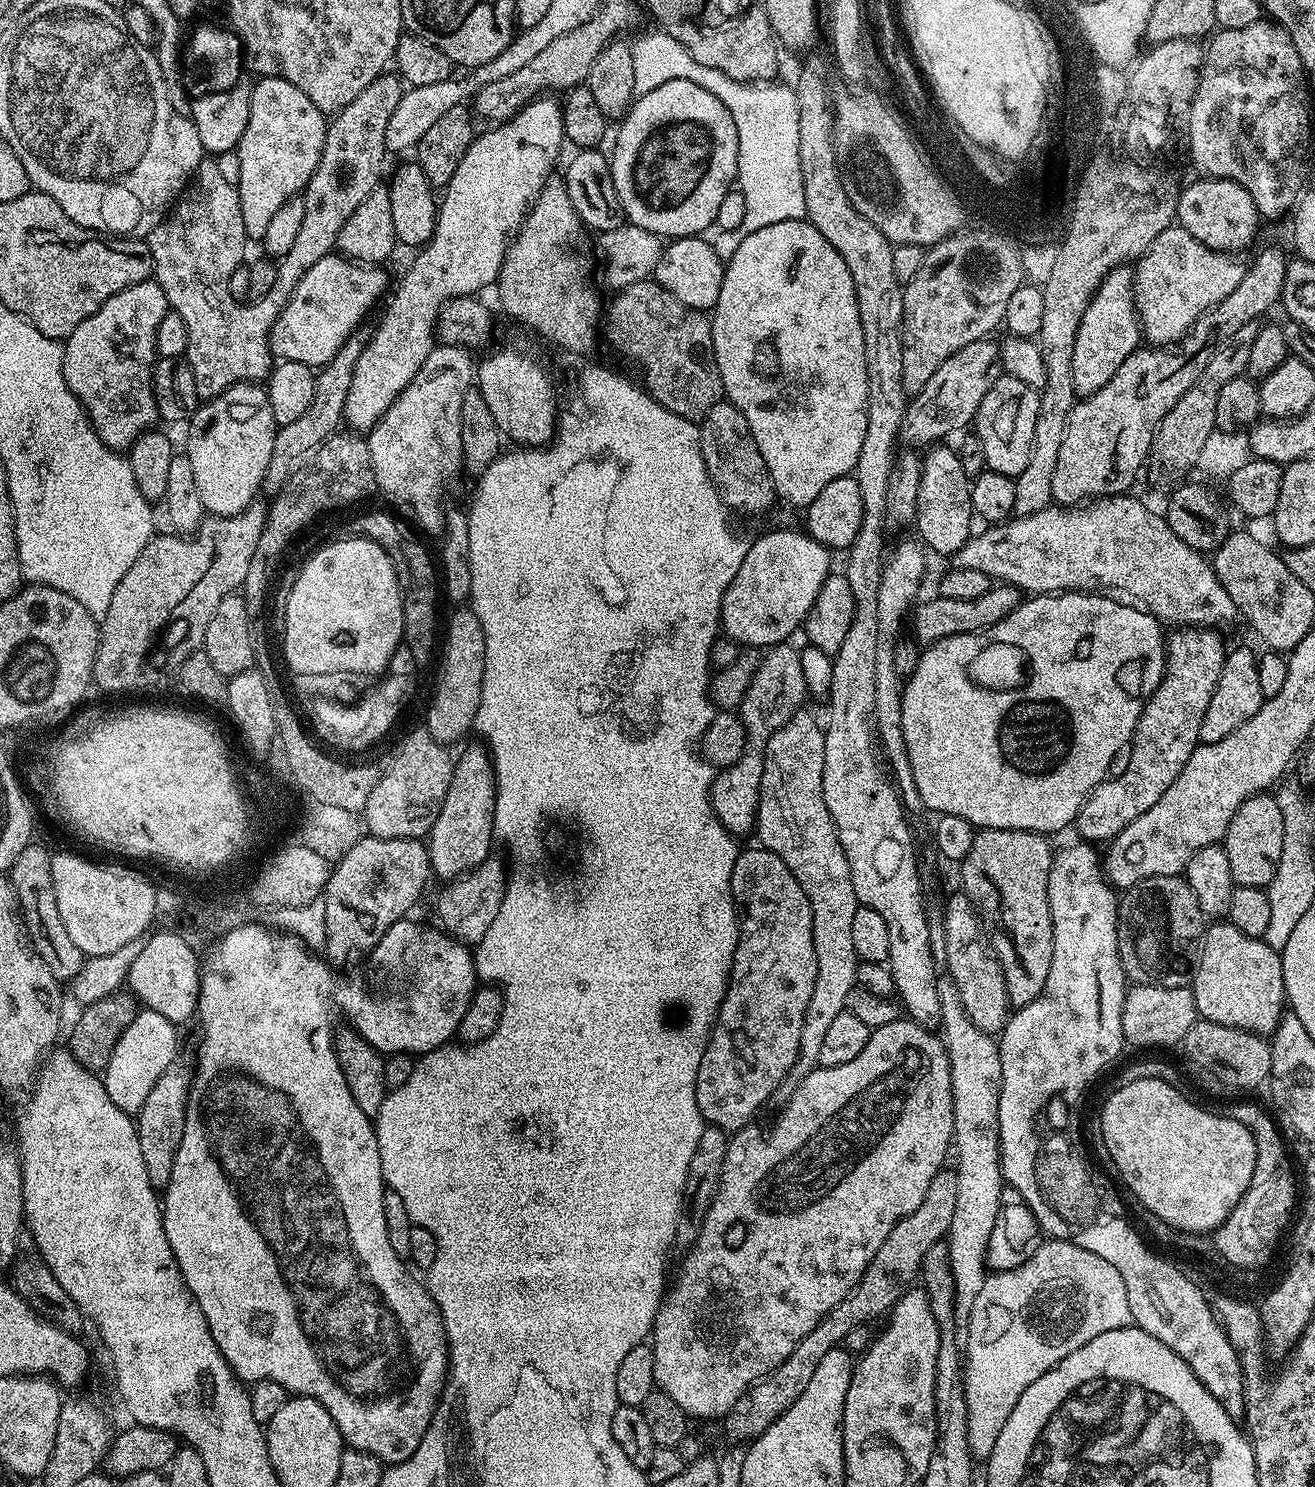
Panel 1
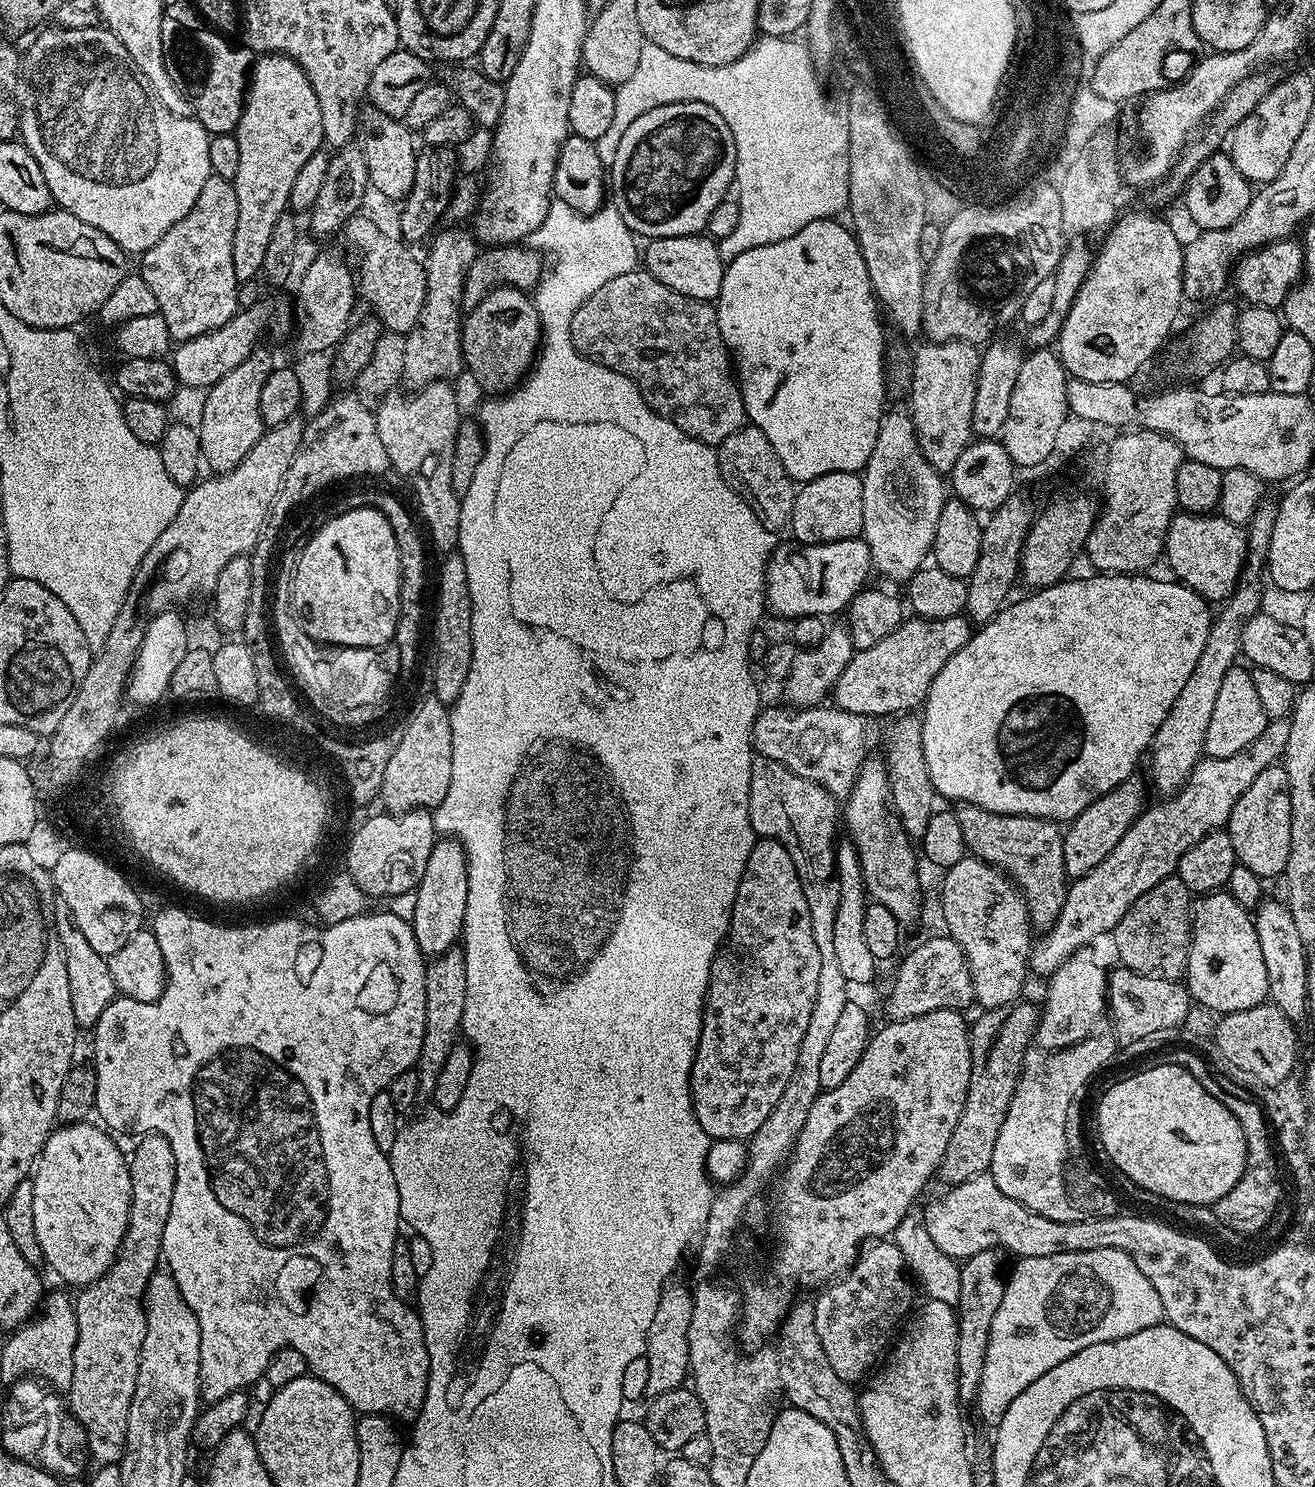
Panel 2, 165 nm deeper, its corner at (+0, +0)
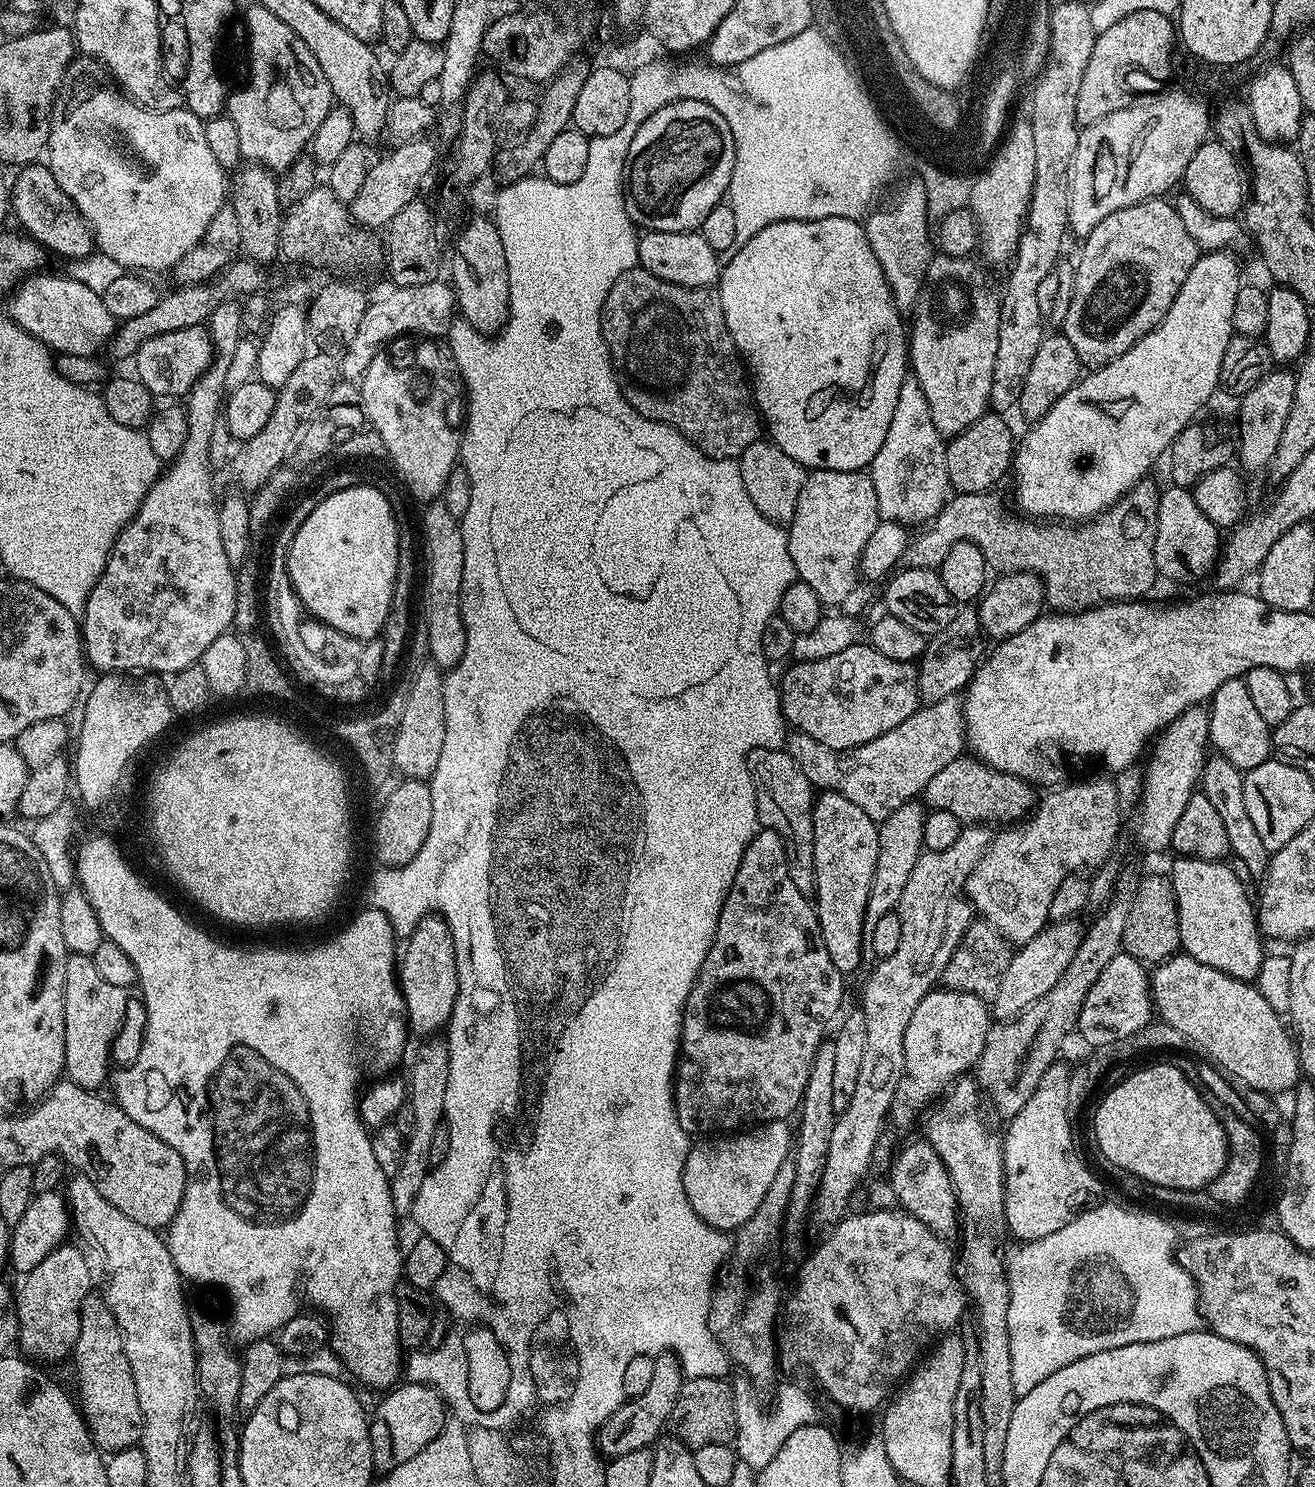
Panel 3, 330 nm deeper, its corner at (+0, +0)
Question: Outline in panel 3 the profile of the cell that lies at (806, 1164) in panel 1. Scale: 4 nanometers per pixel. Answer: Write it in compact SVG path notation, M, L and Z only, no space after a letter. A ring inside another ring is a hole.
M941 987L939 990L933 990L924 996L922 1002L918 1002L918 1007L915 1008L910 1023L906 1025L904 1076L900 1079L900 1084L896 1088L896 1098L892 1101L891 1119L896 1119L900 1124L910 1123L916 1115L917 1119L921 1115L922 1109L931 1105L934 1098L947 1092L965 1074L971 1073L986 1046L986 1034L989 1027L989 1005L974 994Z

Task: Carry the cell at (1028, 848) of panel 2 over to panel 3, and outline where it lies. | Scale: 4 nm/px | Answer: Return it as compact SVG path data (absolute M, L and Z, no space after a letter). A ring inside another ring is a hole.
M965 754L959 756L950 766L942 766L922 793L922 800L929 809L950 810L954 818L958 818L965 825L991 825L991 820L1001 820L1001 825L1008 826L1013 822L1020 822L1031 813L1038 803L1038 796L1033 785L1027 784L1017 776L1008 776L999 772L982 761Z

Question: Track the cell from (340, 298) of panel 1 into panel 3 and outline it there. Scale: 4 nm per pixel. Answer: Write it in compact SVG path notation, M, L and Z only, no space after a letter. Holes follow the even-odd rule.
M190 326L186 330L170 330L150 338L150 342L142 342L134 357L134 375L152 391L153 397L184 398L200 381L201 374L212 365L213 355L212 338L207 327Z

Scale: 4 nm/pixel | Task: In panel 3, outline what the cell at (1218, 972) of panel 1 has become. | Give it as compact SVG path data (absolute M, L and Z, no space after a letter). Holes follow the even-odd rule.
M1173 859L1170 879L1176 895L1183 955L1239 980L1255 981L1266 955L1258 912L1242 881L1228 862Z

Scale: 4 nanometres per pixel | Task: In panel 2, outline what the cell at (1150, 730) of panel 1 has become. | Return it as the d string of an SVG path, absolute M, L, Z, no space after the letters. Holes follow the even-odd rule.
M1133 774L1114 790L1099 796L1082 814L1078 814L1063 829L1064 834L1064 870L1069 877L1075 878L1090 874L1094 866L1098 866L1122 842L1122 834L1130 830L1130 826L1145 811L1144 784L1139 775Z

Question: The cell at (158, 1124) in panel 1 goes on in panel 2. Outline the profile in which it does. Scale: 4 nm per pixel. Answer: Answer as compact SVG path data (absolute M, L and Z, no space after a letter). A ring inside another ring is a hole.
M144 1134L139 1137L140 1145L133 1152L130 1152L130 1163L128 1173L130 1174L130 1182L132 1183L132 1201L130 1202L130 1214L128 1215L128 1229L124 1235L124 1241L120 1244L120 1251L116 1254L116 1261L108 1268L107 1274L102 1278L98 1278L93 1284L81 1287L79 1289L80 1297L75 1297L76 1321L78 1322L78 1342L74 1346L74 1378L72 1386L66 1392L66 1404L76 1415L78 1423L84 1427L84 1436L88 1439L86 1444L87 1455L97 1465L105 1464L119 1465L120 1460L124 1457L124 1447L126 1446L126 1430L128 1429L128 1415L130 1414L130 1402L134 1398L134 1390L138 1382L138 1366L140 1365L140 1351L142 1350L142 1342L146 1338L146 1318L144 1317L145 1296L148 1291L148 1283L150 1278L158 1270L158 1265L162 1260L160 1247L162 1246L162 1238L166 1230L166 1218L170 1218L170 1202L174 1202L174 1182L176 1181L176 1163L174 1162L174 1150L170 1146L170 1142L164 1136L155 1134Z

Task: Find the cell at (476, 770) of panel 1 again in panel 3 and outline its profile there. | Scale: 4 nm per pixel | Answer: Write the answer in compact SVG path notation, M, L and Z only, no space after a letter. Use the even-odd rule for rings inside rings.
M429 914L416 923L415 930L406 937L405 946L402 948L402 955L398 960L398 979L400 992L404 996L404 1011L408 1027L413 1033L416 1032L420 1038L426 1038L428 1034L434 1033L438 1028L443 1029L448 1019L452 1017L454 1002L458 998L458 966L456 965L456 951L454 950L454 938L452 931L443 916Z

